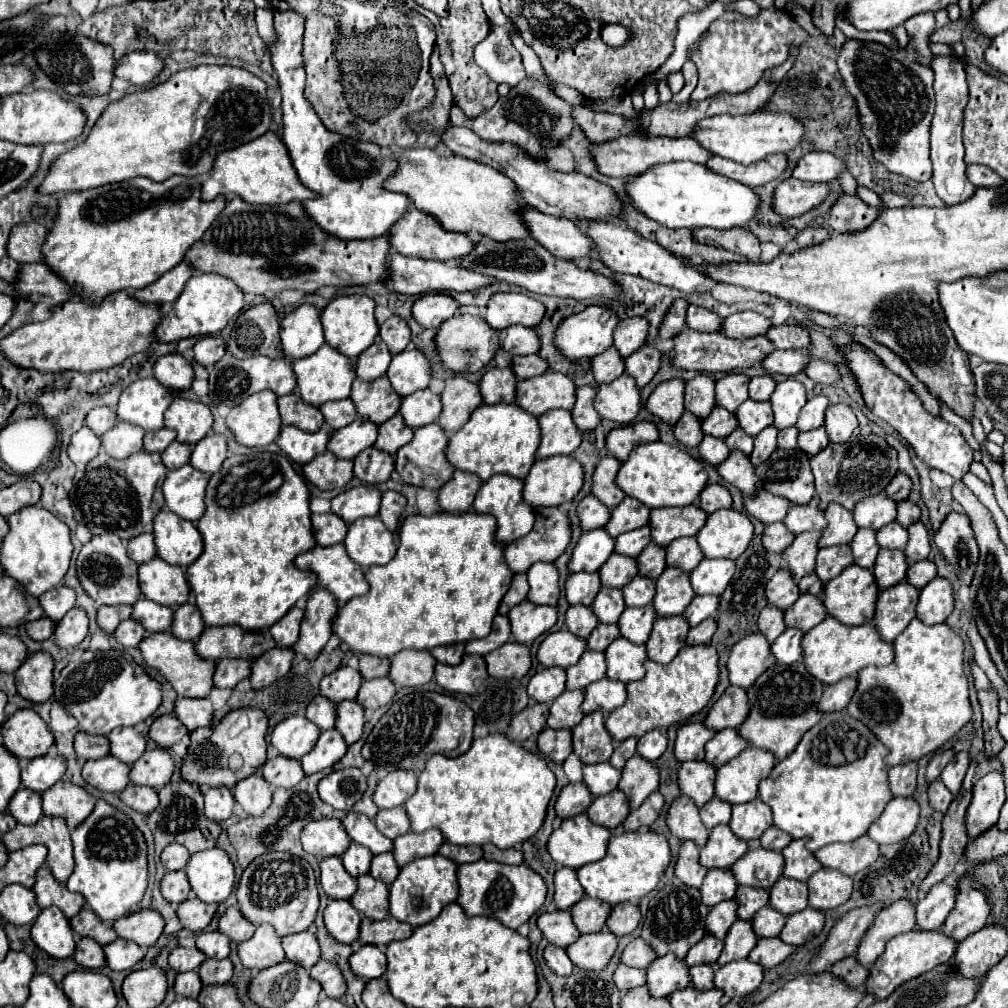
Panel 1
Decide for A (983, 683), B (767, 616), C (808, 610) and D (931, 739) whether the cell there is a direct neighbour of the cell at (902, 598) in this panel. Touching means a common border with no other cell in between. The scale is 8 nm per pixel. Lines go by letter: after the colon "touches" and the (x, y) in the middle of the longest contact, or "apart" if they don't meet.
A: apart
B: apart
C: apart
D: touches (903, 629)

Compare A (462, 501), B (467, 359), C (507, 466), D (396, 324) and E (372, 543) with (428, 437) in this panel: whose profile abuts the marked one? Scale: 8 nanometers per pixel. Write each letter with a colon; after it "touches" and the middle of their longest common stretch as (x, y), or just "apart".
A: touches (447, 481)
B: apart
C: touches (446, 454)
D: apart
E: apart

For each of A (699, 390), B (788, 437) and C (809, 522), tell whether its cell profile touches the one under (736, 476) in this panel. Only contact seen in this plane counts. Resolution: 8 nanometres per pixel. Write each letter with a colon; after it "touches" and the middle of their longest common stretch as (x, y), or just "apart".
A: apart
B: apart
C: apart

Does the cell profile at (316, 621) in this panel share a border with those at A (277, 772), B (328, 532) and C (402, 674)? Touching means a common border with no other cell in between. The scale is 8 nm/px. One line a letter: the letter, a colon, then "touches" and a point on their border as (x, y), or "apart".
A: apart
B: apart
C: apart

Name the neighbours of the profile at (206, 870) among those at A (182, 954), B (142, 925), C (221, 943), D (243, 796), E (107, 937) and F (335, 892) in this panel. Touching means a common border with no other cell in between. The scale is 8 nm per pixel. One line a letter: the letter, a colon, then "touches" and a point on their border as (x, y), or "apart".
A: apart
B: apart
C: apart
D: apart
E: apart
F: apart

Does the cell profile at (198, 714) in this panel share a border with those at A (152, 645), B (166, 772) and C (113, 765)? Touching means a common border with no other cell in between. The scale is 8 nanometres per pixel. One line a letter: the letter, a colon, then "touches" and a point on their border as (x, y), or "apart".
A: touches (193, 697)
B: apart
C: apart

